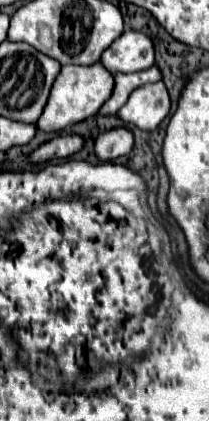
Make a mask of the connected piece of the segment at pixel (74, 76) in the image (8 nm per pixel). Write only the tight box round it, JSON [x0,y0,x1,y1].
[37,63,113,131]

